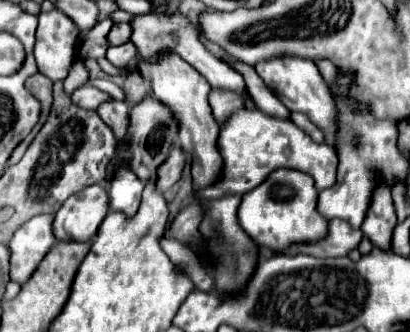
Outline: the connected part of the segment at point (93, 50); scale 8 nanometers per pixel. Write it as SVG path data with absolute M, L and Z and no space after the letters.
M107 18L100 21L93 30L89 30L81 43L76 47L82 60L89 58L98 59L105 56L109 43L107 34L112 28L114 21Z

